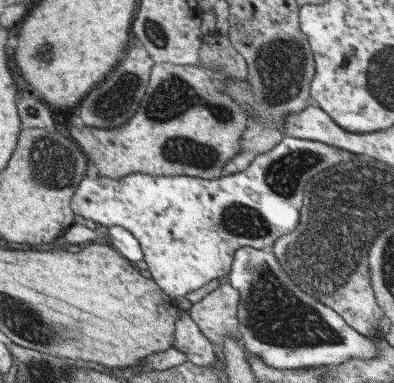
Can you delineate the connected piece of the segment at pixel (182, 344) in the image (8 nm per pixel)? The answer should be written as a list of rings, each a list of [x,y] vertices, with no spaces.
[[[181,310],[177,319],[174,347],[189,357],[192,366],[212,367],[218,359],[214,344],[203,336],[189,310]]]

